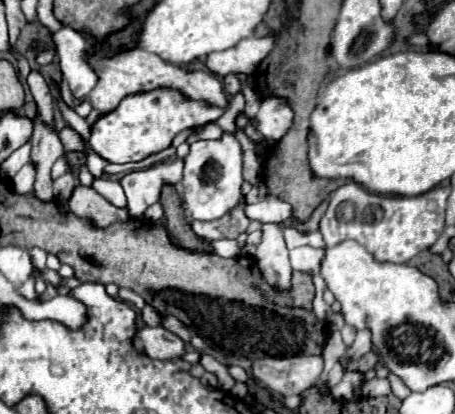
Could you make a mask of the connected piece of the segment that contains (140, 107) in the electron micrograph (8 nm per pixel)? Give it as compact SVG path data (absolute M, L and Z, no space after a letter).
M159 88L159 90L149 90L147 94L129 94L127 98L123 98L123 102L119 102L119 106L103 116L99 116L99 120L91 126L91 138L89 142L85 142L73 128L63 128L59 130L59 140L63 144L63 156L55 162L53 180L63 176L69 170L67 164L67 156L73 154L85 154L87 146L91 146L91 150L95 154L99 154L103 160L111 162L111 164L125 164L125 162L141 162L145 158L149 158L151 154L157 154L165 148L171 146L173 138L187 128L195 128L195 126L205 126L209 122L215 122L221 114L225 112L225 108L219 106L211 106L203 100L191 100L187 96L183 96L179 90L171 90L171 88Z

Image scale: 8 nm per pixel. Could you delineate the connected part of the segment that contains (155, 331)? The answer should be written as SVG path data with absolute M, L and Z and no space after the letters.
M163 326L157 328L141 328L137 332L137 340L141 342L145 354L157 360L177 360L185 354L185 342Z

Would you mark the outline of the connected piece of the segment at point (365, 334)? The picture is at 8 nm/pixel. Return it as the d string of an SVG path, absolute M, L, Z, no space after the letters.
M361 330L361 332L357 332L355 342L347 348L345 358L347 360L359 360L367 352L371 352L371 334L369 334L369 330Z

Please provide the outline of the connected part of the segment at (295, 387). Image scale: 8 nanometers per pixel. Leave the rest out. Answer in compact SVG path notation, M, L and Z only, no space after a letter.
M323 356L261 358L253 362L253 374L271 390L291 396L313 386L323 370Z

